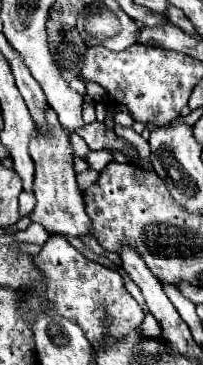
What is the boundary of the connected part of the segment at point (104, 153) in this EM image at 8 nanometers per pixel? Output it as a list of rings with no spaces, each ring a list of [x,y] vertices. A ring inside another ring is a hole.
[[[99,150],[99,152],[89,152],[87,154],[87,162],[89,162],[89,166],[93,168],[93,170],[103,170],[111,160],[113,160],[113,150]]]

